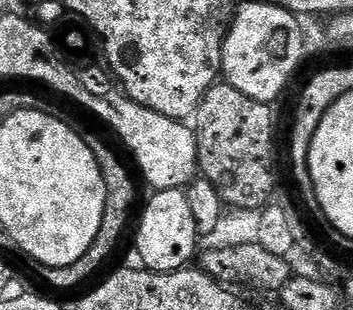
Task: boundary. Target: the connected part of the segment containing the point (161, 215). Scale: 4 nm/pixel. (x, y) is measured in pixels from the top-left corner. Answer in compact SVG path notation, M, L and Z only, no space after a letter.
M184 189L158 190L154 198L145 206L141 214L141 227L137 230L137 254L142 258L144 269L159 274L169 274L172 270L183 270L198 253L199 235L195 216L191 216L191 204Z

